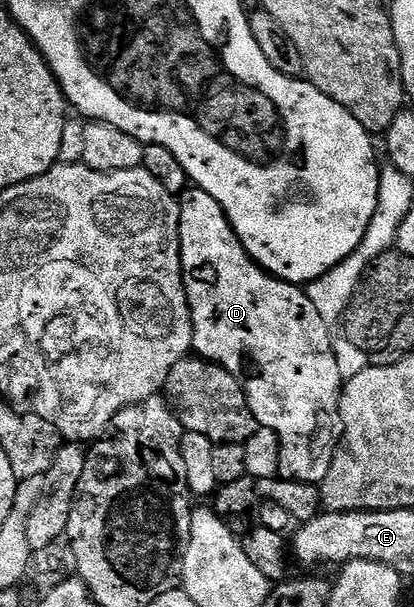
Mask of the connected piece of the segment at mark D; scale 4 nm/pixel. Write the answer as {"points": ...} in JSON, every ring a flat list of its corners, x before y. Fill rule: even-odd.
{"points":[[197,188,187,189,186,193,181,195,178,207,180,208,182,279,188,296,192,324,194,325,193,353,199,358,205,358,207,362,214,362,217,366,222,366,232,376,238,378,243,390,246,391,246,399,252,408,254,419,258,422,258,425,276,432,276,436,280,440,282,465,285,473,296,482,322,483,328,476,328,468,332,464,335,452,338,451,338,440,342,436,342,413,338,403,342,400,344,380,340,376,340,368,336,368,332,333,330,334,331,327,324,320,324,316,320,316,320,312,316,312,316,307,313,306,312,300,308,300,305,289,301,285,275,278,274,275,266,273,262,267,256,265,246,255,244,244,240,244,232,224,226,218,226,213,220,208,220,204,216,204,216,200,212,200,212,196,208,196,208,192]]}

